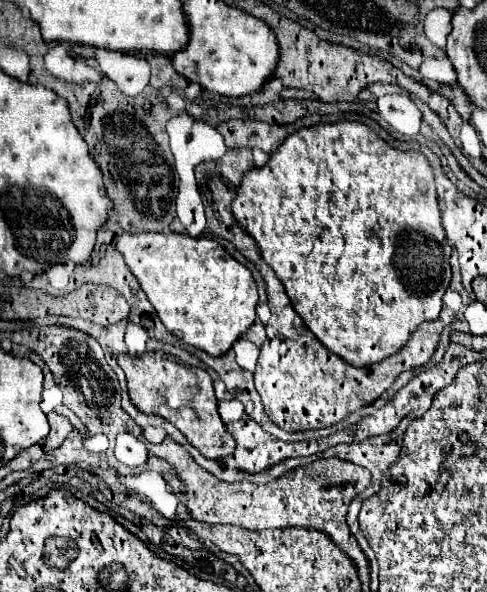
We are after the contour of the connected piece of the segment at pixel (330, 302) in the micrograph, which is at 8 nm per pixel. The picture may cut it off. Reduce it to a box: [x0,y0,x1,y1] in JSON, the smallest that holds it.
[233,122,451,366]

